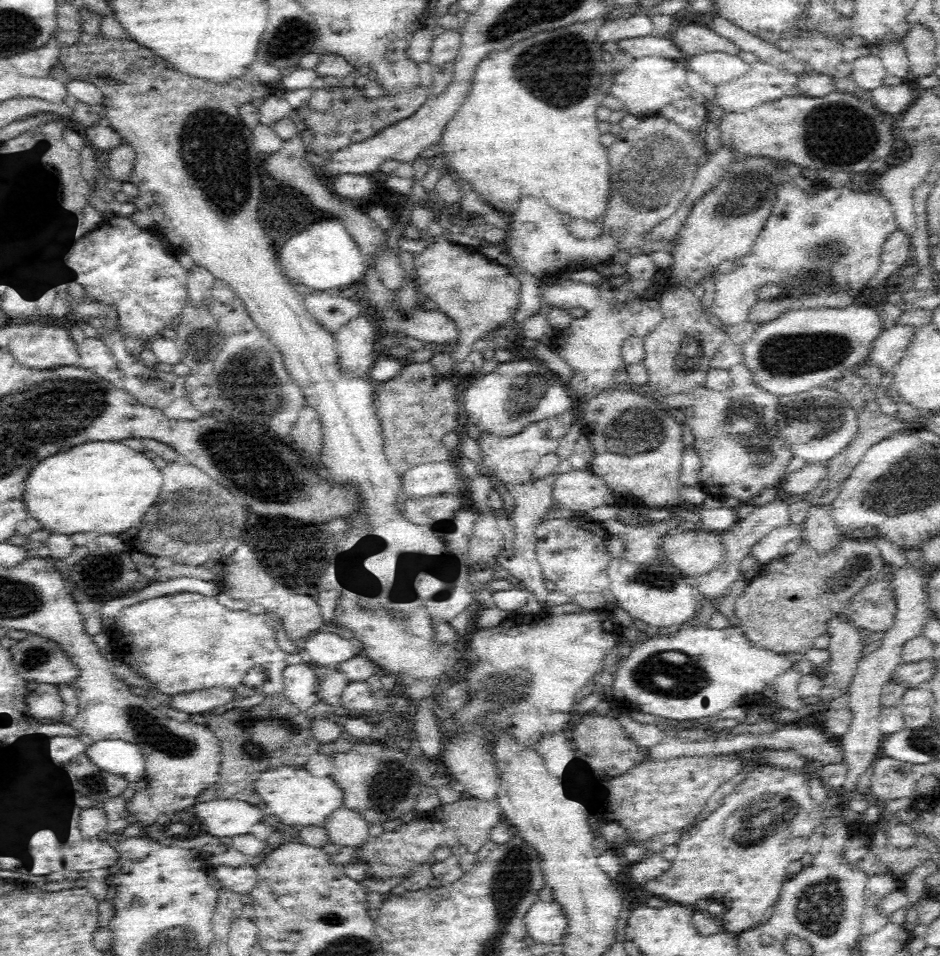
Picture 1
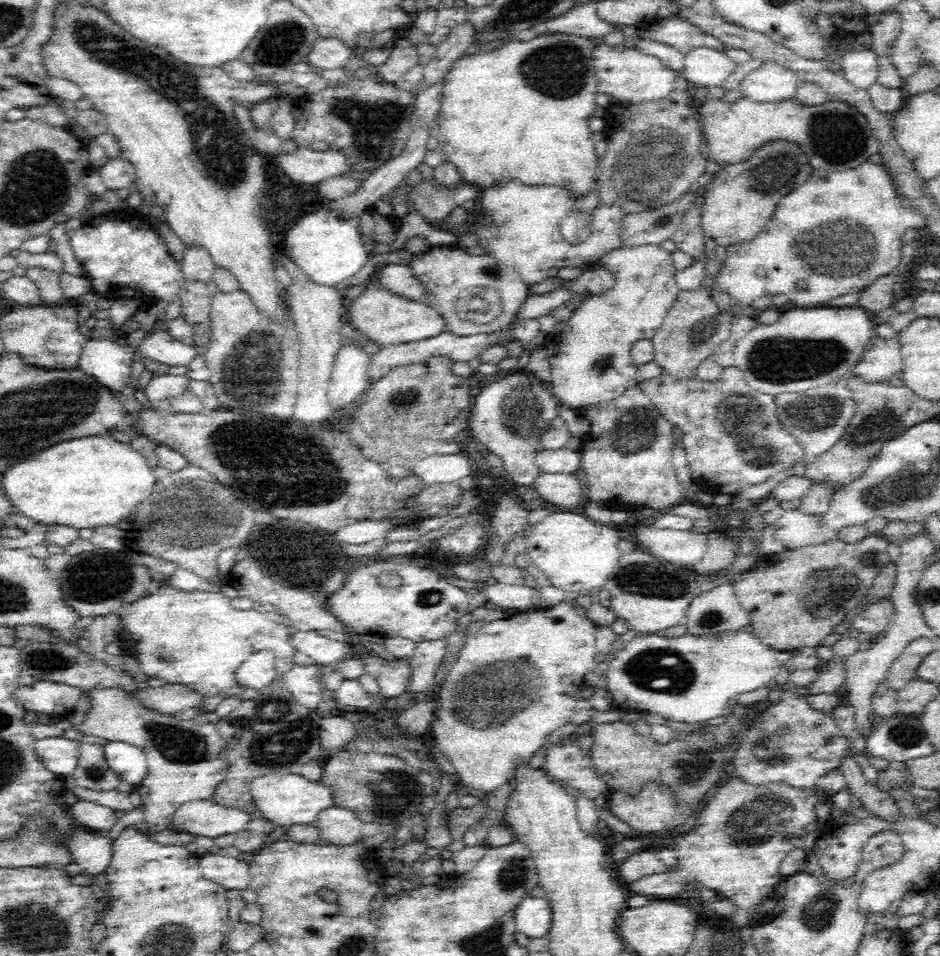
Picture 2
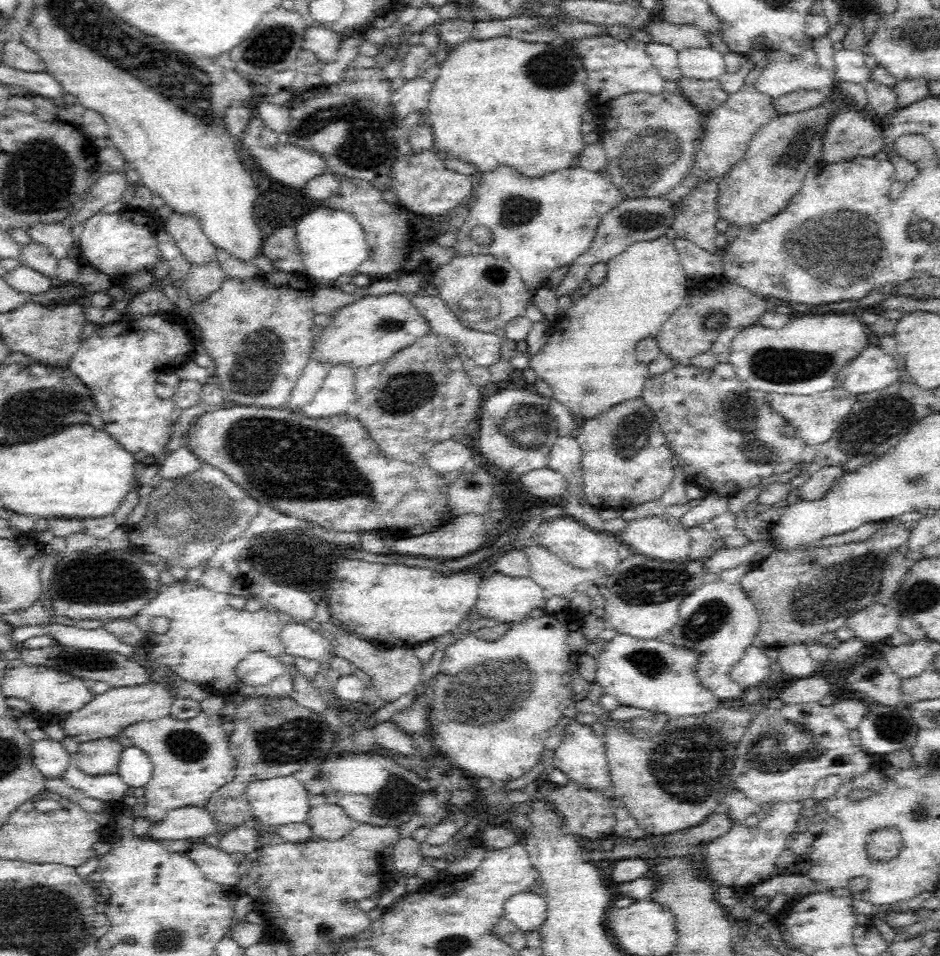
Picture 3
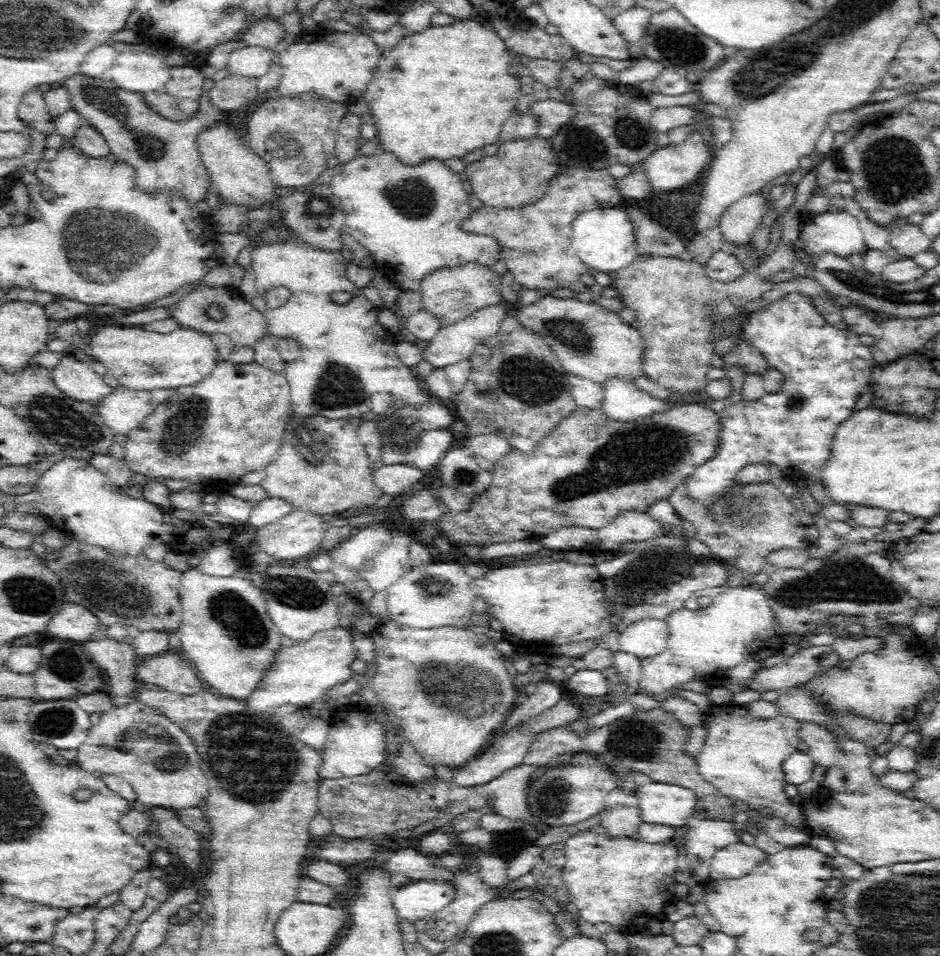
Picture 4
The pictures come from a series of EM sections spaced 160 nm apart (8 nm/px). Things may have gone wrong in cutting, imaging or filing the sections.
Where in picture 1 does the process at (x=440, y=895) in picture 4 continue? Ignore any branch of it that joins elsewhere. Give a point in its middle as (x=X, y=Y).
(x=547, y=924)

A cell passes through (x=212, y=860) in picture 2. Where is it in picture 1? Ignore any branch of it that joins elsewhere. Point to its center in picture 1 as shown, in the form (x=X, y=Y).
(x=244, y=881)

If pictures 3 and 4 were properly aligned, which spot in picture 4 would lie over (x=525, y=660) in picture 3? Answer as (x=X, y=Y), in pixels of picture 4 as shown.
(x=414, y=660)

